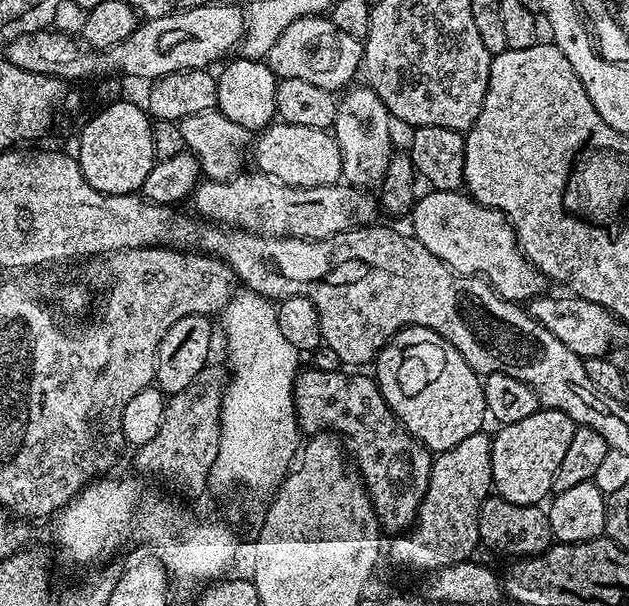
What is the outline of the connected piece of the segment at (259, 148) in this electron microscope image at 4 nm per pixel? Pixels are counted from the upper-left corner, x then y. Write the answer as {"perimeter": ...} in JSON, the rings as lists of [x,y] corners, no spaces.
{"perimeter":[[[277,121],[271,126],[265,126],[254,138],[254,154],[256,150],[255,169],[261,174],[268,174],[282,184],[290,184],[298,188],[318,188],[319,186],[334,186],[342,178],[342,152],[336,143],[335,133],[318,128],[302,128],[302,124],[286,124]]]}

